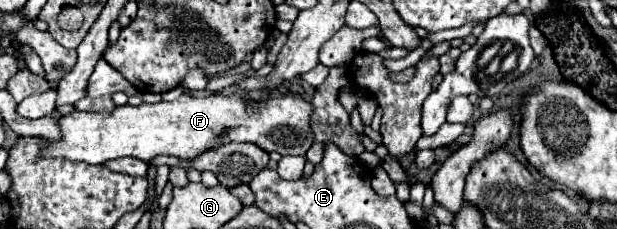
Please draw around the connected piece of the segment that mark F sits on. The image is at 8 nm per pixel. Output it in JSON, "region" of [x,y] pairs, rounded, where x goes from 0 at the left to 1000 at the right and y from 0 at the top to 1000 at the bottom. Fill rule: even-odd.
{"region":[[[295,415],[285,441],[259,441],[250,459],[230,450],[224,467],[188,467],[182,493],[133,493],[120,485],[117,502],[97,511],[97,563],[100,563],[100,607],[97,616],[78,616],[78,642],[71,642],[68,677],[71,686],[104,686],[113,703],[136,703],[146,721],[162,721],[178,694],[191,686],[220,686],[233,712],[243,712],[256,677],[282,677],[295,703],[318,694],[331,659],[344,651],[353,616],[357,624],[412,624],[425,642],[428,659],[441,668],[451,659],[454,677],[496,677],[496,659],[509,624],[509,581],[502,563],[506,537],[506,450],[496,441],[486,415],[460,415],[460,424],[438,424],[428,441],[412,441],[408,476],[399,485],[402,441],[395,424],[360,424],[360,415],[344,415],[344,424],[311,424],[311,415]]]}

